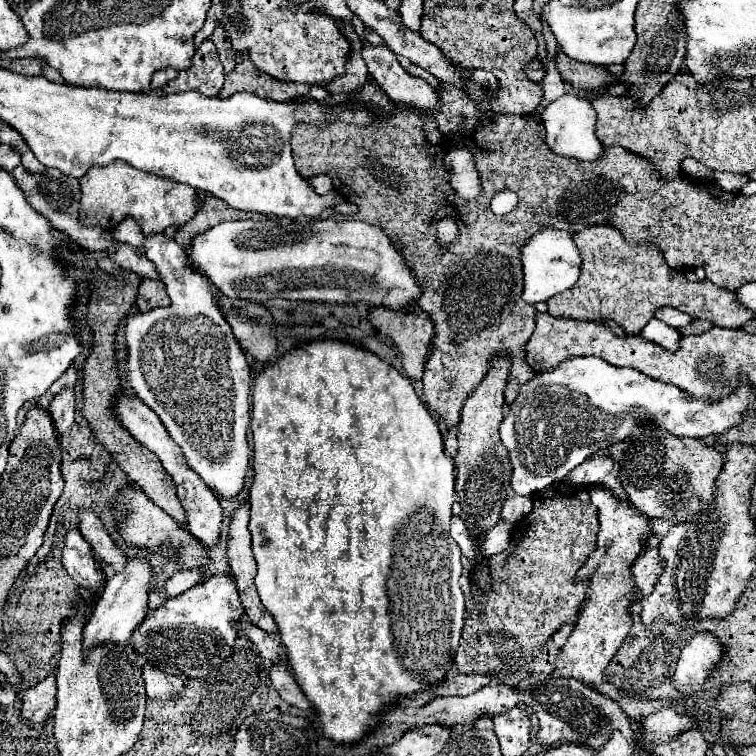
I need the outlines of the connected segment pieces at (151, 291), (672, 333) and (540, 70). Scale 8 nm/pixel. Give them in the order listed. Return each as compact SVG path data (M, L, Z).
M144 278L140 288L138 288L138 298L136 298L136 306L142 312L160 308L160 306L170 306L170 298L166 294L166 288L160 280L150 280Z
M652 318L652 320L644 326L644 330L640 332L640 336L646 338L648 341L656 342L656 344L662 346L662 348L678 350L678 346L680 346L680 336L682 336L682 334L680 334L676 328L664 324L662 320Z
M538 58L526 66L526 74L528 74L528 78L534 80L534 82L542 82L542 80L544 80L544 72L546 72L546 70L544 70L544 66L538 62Z

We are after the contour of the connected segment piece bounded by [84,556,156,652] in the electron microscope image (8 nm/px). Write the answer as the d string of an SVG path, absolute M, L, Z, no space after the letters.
M134 556L126 560L122 572L106 580L106 586L98 596L96 608L84 628L84 652L88 652L96 644L126 642L132 638L132 632L144 620L144 614L148 614L148 596L154 588L154 574L154 568L146 560Z

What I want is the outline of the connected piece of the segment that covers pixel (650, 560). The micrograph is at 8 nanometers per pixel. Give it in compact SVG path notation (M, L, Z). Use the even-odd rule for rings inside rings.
M648 548L638 558L638 562L632 564L632 580L634 580L634 586L638 588L638 592L632 594L632 602L638 602L648 594L652 594L654 582L660 572L662 572L662 566L660 566L658 548Z

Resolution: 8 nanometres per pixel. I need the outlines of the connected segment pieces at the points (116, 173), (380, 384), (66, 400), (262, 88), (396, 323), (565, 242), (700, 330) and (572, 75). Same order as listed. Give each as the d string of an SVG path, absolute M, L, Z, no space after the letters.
M110 162L108 166L92 166L84 178L78 180L82 198L80 198L80 222L84 226L102 226L104 230L114 230L116 222L122 222L126 218L134 218L134 222L142 228L142 234L158 234L164 232L168 226L184 226L188 220L196 214L198 194L192 186L184 186L180 182L172 182L170 178L160 178L156 174L148 174L142 170L136 170L128 166L126 162Z
M326 338L322 342L308 342L300 348L286 352L278 362L260 370L254 378L252 388L252 440L254 440L254 482L250 486L250 534L252 552L258 564L256 588L262 604L274 616L282 642L288 652L288 662L296 676L298 686L314 704L316 720L314 728L322 730L326 738L336 742L358 742L376 728L380 712L392 706L392 700L400 696L410 696L420 690L430 690L428 686L440 682L450 664L460 642L460 632L464 626L464 592L460 588L462 564L460 546L448 534L452 504L454 504L454 464L446 456L442 434L432 434L432 424L436 420L428 412L426 404L418 398L414 386L406 376L396 372L386 360L376 354L362 350L354 344Z
M64 388L60 394L56 394L48 410L50 410L54 426L60 434L70 430L70 426L74 424L74 412L76 412L74 388Z
M244 54L242 62L236 64L236 68L226 76L224 88L220 92L220 98L228 98L236 92L252 92L260 98L274 100L274 102L288 102L290 98L306 96L310 86L306 84L290 84L280 82L272 76L266 76L254 68L250 58Z
M368 310L368 320L374 328L396 342L408 378L420 380L428 346L434 336L432 320L422 318L420 314L396 314L390 310Z
M544 228L536 232L522 248L522 264L524 264L524 292L522 298L530 304L546 302L554 294L560 294L572 288L580 276L580 250L576 248L572 236L564 230Z
M694 320L690 326L680 328L680 332L682 332L684 336L688 336L688 334L704 334L704 332L710 330L712 326L714 326L714 324L708 322L708 320Z
M558 52L558 56L556 56L556 66L566 82L570 82L572 86L582 88L582 90L600 90L608 84L616 84L616 78L618 78L600 66L570 60L562 52Z

